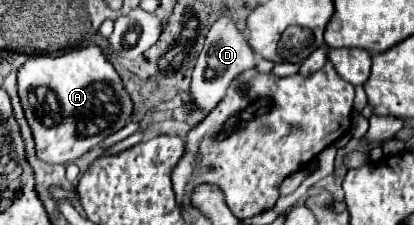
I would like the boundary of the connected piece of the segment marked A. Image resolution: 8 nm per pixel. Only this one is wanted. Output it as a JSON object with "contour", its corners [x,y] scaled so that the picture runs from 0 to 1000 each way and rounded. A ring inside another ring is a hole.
{"contour":[[[239,204],[186,213],[147,249],[80,249],[46,302],[41,356],[51,462],[85,604],[89,693],[118,729],[162,729],[196,702],[258,604],[292,578],[321,507],[316,427]],[[128,418],[138,489],[114,498],[114,444]]]}

